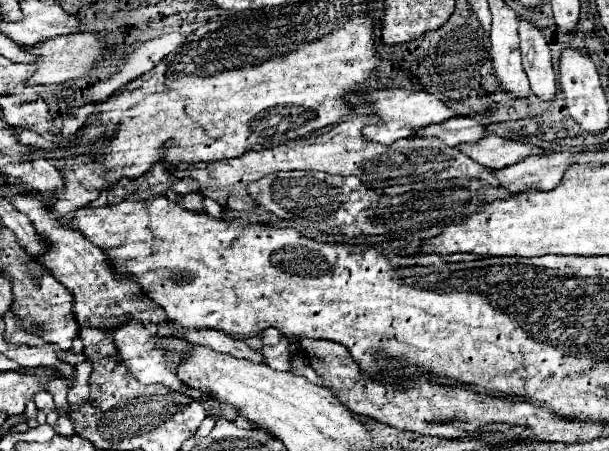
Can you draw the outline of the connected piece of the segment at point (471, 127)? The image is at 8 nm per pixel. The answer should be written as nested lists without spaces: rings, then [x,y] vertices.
[[[452,117],[444,123],[420,129],[412,137],[438,137],[448,147],[458,147],[460,143],[476,143],[484,133],[488,133],[488,127],[480,125],[474,117]]]

